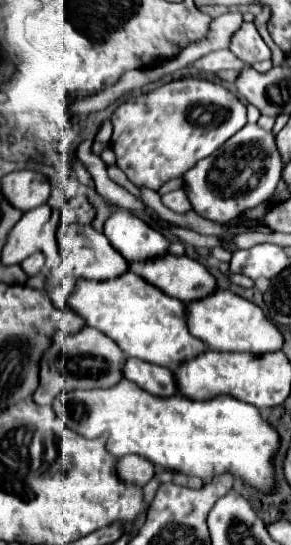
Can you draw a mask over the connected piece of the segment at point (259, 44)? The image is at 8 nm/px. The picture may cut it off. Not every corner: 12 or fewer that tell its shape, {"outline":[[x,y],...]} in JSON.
{"outline":[[253,22],[231,38],[229,50],[245,64],[271,58]]}

